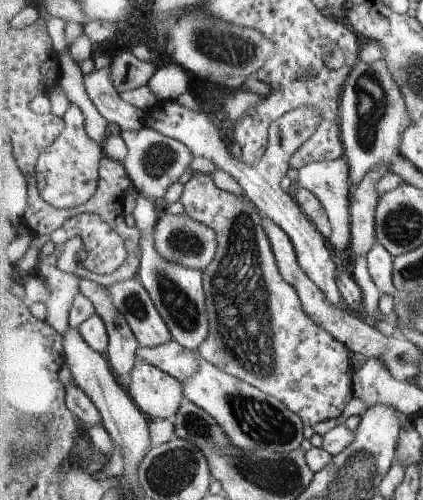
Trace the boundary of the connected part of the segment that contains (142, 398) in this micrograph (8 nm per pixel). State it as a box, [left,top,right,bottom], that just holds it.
[127,359,186,419]

